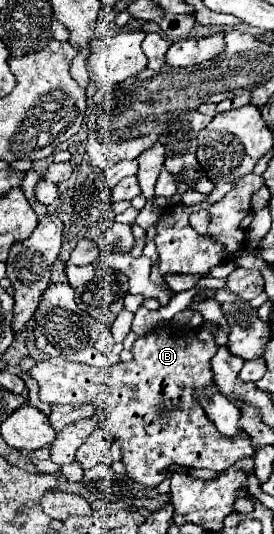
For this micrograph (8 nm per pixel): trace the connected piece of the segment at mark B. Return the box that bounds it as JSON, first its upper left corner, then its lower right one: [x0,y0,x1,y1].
[28,325,254,487]

